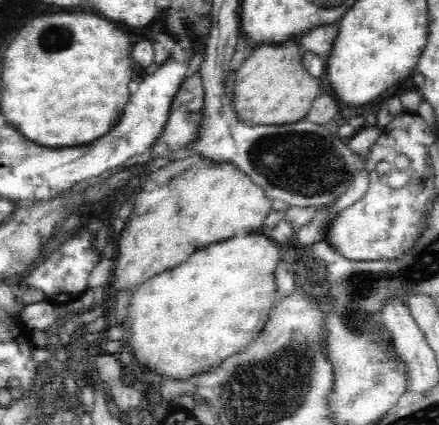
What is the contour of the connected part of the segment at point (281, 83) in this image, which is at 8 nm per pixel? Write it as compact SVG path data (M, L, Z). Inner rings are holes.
M299 36L277 43L253 45L250 54L234 71L236 115L245 124L288 124L305 119L313 100L323 92L317 80L303 64L303 49Z

